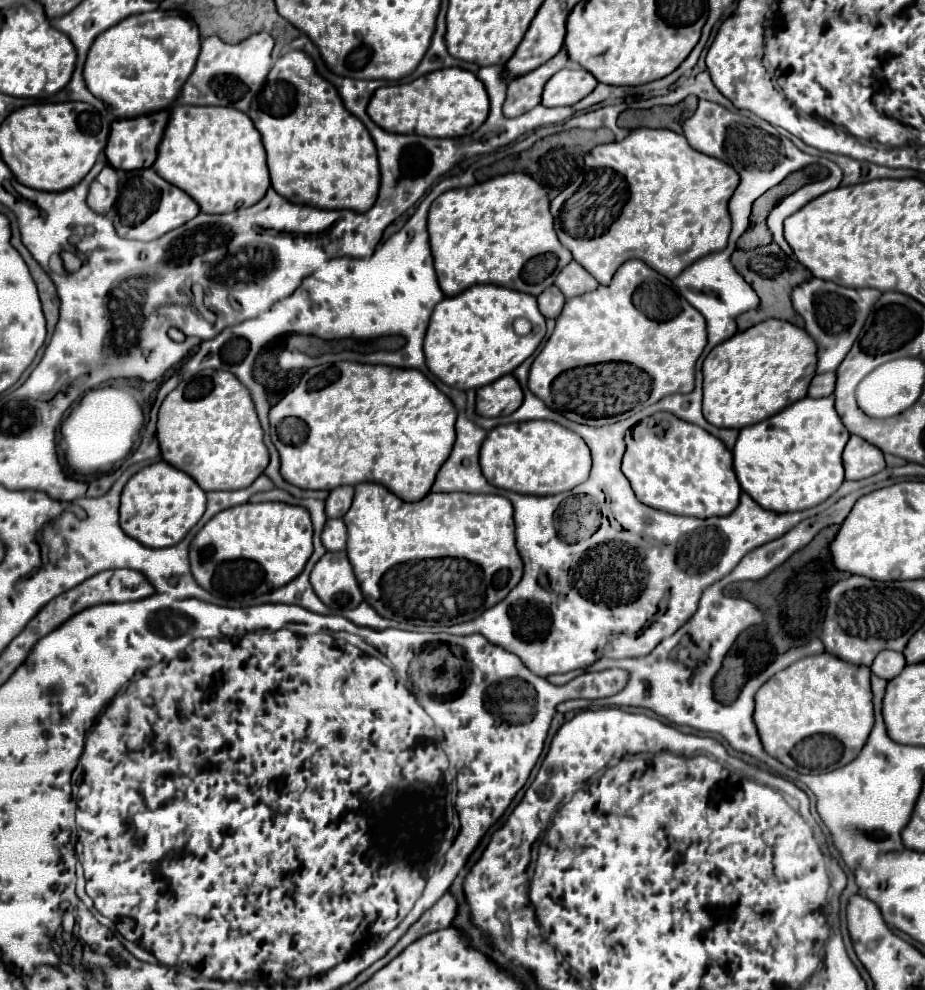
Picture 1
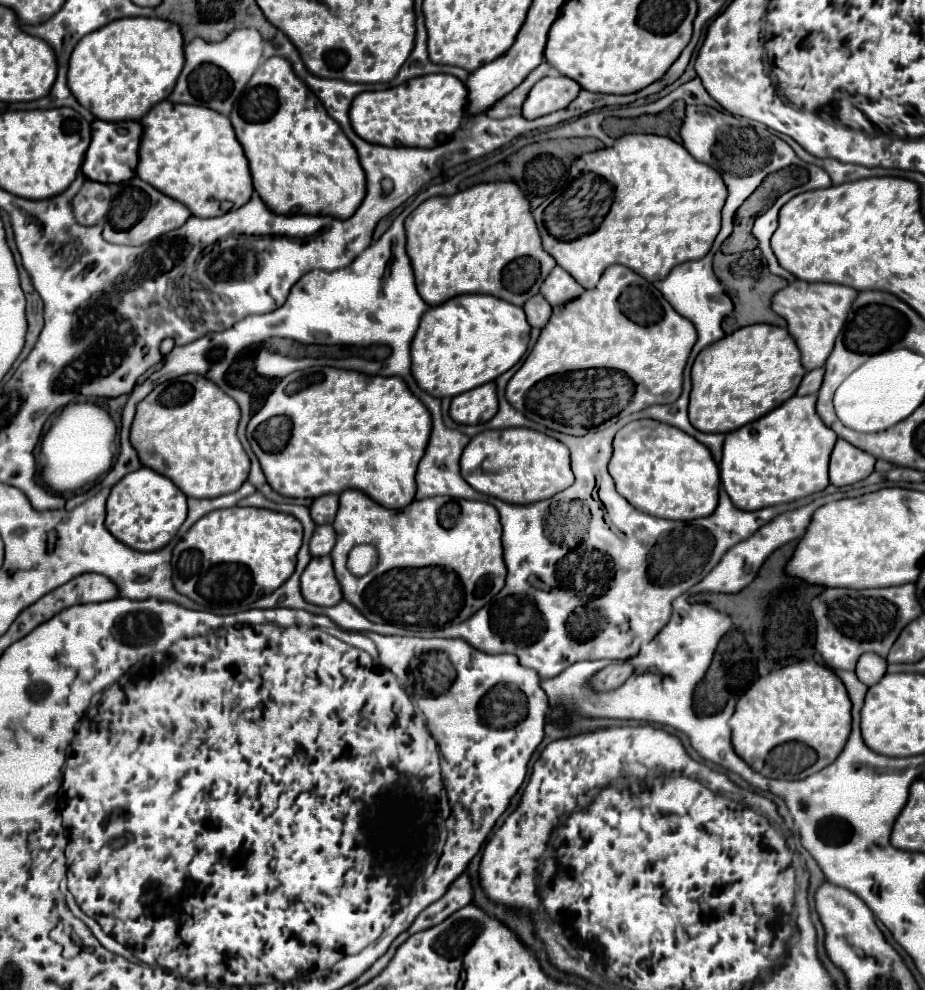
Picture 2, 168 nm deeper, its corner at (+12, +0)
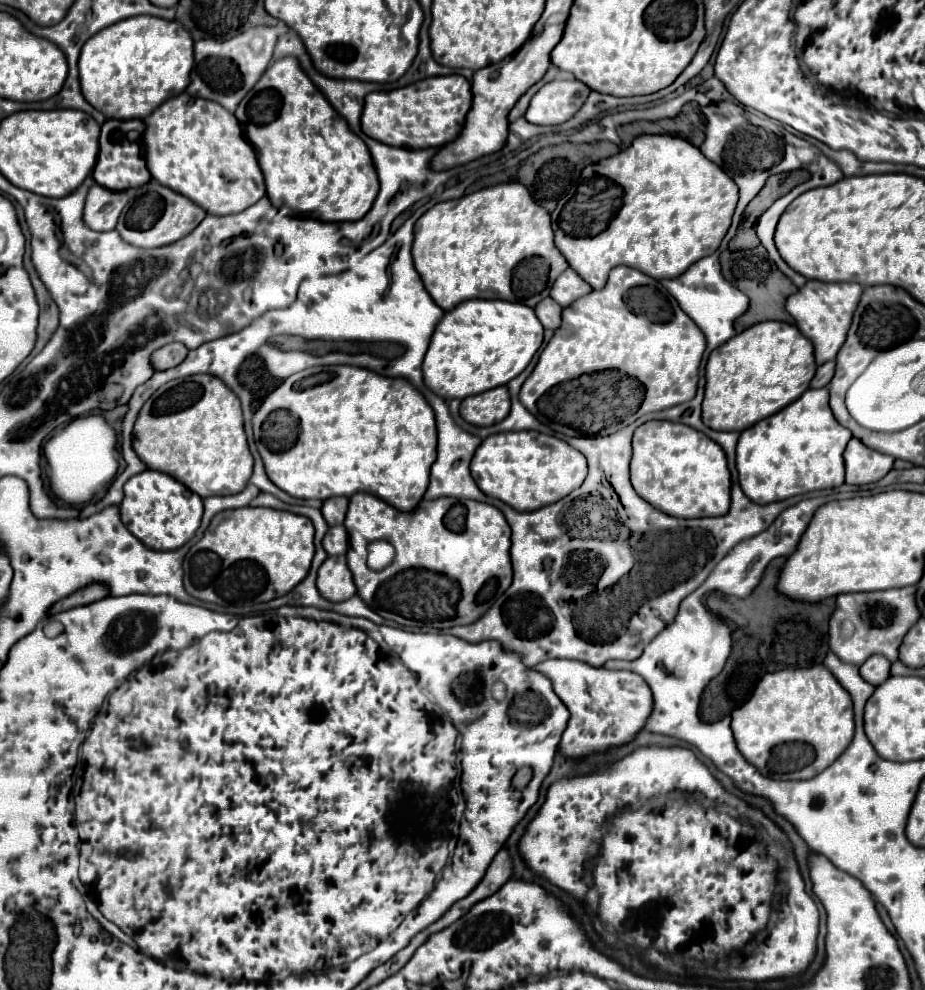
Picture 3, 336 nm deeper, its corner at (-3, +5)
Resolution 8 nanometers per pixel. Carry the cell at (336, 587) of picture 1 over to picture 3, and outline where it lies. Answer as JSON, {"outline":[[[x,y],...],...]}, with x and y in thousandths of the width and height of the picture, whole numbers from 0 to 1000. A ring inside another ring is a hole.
{"outline":[[[354,563],[351,565],[351,569],[345,575],[343,595],[356,607],[373,607],[386,599],[382,581],[375,573],[373,563]]]}

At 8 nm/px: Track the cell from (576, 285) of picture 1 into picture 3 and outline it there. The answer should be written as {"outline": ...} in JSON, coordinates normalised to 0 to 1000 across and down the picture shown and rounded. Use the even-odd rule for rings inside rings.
{"outline":[[[611,272],[611,276],[604,278],[604,282],[600,284],[600,288],[596,292],[596,302],[602,304],[611,312],[626,300],[635,298],[637,294],[639,294],[639,290],[619,272]]]}

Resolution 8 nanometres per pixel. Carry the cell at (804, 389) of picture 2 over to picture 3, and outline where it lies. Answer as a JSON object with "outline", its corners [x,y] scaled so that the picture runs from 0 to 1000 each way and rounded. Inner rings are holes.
{"outline":[[[894,365],[892,369],[883,371],[883,377],[881,377],[879,385],[877,385],[877,391],[881,391],[881,393],[894,391],[896,385],[901,383],[901,377],[903,377],[903,365]]]}

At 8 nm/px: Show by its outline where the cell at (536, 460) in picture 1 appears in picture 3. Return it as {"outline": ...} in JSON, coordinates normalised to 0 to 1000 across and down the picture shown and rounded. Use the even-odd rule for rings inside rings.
{"outline":[[[578,435],[537,437],[529,439],[514,456],[509,480],[524,500],[544,506],[559,516],[576,516],[596,510],[628,492],[635,480],[635,466],[630,458],[596,439]]]}

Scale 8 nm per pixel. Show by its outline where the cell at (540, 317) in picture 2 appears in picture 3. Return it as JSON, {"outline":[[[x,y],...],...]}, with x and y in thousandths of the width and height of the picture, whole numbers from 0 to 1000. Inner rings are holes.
{"outline":[[[589,300],[578,310],[578,318],[583,320],[583,324],[589,332],[602,332],[606,328],[606,310],[596,300]]]}

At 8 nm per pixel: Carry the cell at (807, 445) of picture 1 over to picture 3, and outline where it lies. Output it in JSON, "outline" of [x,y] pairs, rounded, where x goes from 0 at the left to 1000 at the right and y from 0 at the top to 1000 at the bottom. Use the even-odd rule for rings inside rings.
{"outline":[[[872,393],[862,405],[842,417],[805,433],[797,447],[797,476],[803,498],[829,510],[881,494],[907,492],[914,486],[911,456],[920,435],[905,427],[896,413],[896,395]]]}

